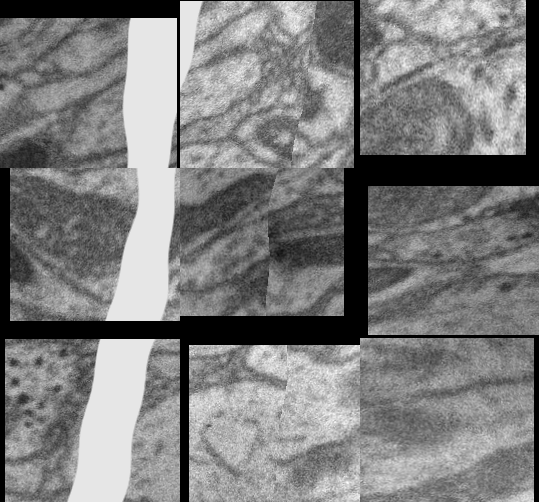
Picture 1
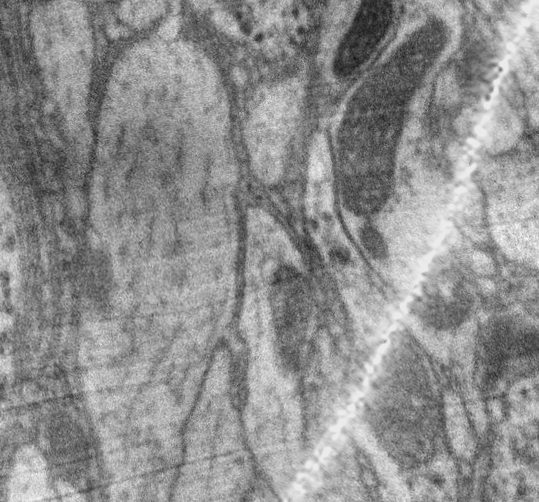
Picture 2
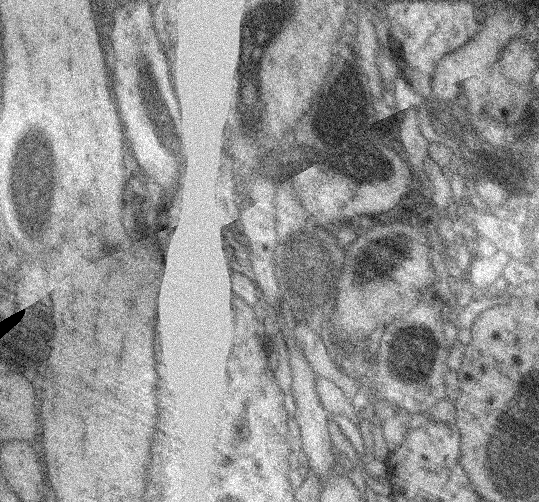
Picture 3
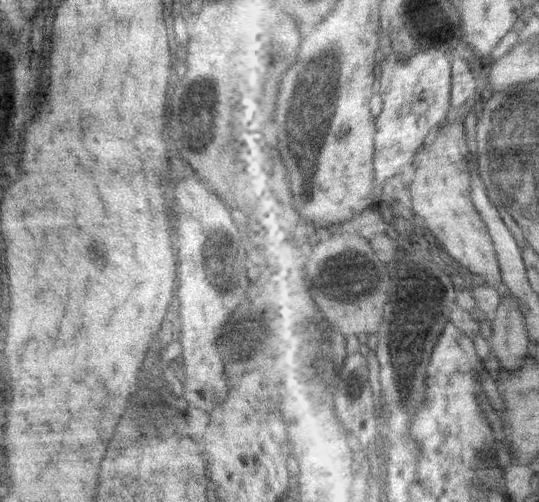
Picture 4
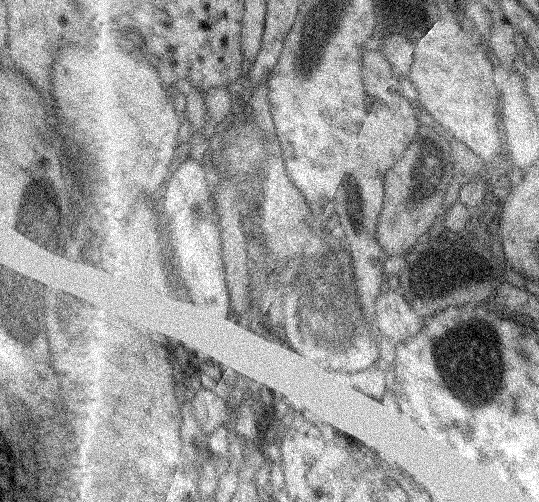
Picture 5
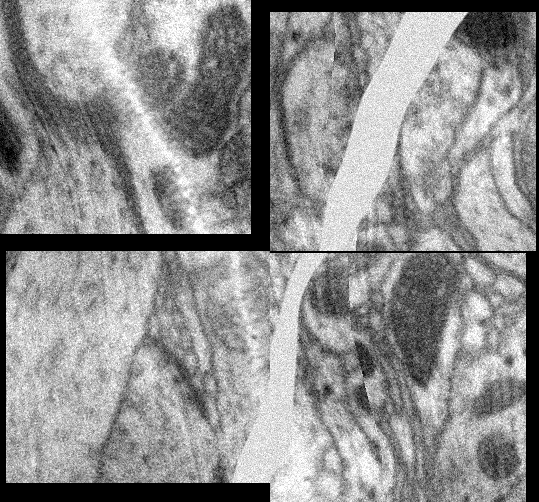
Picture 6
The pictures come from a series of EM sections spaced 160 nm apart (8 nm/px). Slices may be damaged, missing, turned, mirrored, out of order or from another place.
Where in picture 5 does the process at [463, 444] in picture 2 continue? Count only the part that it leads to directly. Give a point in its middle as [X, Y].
[393, 318]

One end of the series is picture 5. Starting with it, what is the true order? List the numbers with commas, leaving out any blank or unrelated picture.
5, 1, 2, 4, 6, 3

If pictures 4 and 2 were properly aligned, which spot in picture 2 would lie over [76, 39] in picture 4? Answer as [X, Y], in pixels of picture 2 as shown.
[135, 74]

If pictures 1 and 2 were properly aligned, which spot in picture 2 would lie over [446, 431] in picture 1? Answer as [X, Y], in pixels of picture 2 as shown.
[112, 410]

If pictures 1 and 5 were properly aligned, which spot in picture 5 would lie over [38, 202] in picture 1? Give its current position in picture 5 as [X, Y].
[336, 8]

